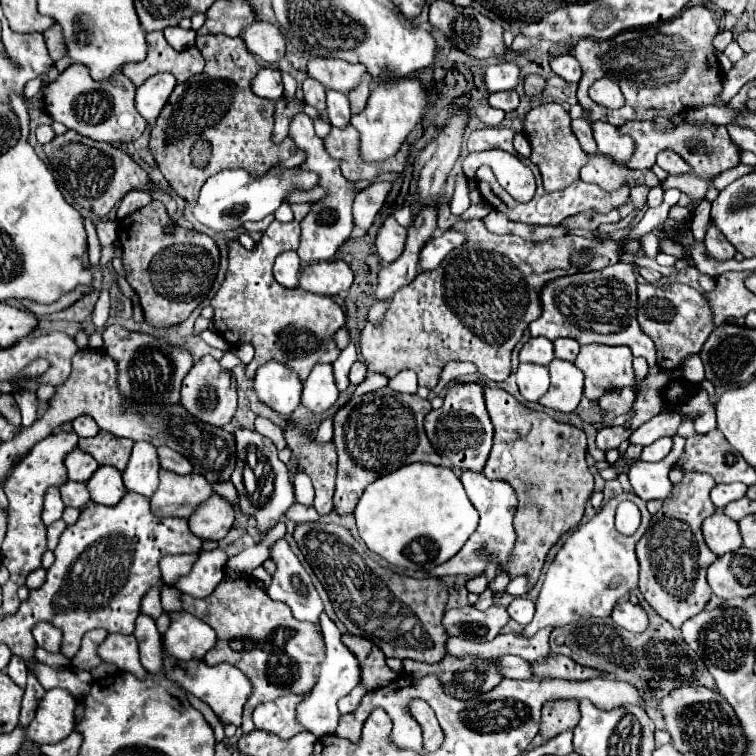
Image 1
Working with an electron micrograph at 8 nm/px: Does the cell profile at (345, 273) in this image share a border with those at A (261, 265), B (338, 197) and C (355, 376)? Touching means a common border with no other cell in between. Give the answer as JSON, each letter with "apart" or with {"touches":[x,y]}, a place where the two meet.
{"A":{"touches":[316,294]},"B":{"touches":[318,261]},"C":"apart"}

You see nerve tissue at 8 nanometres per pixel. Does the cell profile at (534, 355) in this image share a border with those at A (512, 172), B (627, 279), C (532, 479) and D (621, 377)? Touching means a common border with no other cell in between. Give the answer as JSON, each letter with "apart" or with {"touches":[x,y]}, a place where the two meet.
{"A":"apart","B":{"touches":[543,336]},"C":"apart","D":"apart"}

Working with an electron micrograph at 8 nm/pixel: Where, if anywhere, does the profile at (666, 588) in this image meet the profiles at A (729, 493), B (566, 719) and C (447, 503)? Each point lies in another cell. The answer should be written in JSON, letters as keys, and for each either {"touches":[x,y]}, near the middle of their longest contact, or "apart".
{"A":{"touches":[710,497]},"B":"apart","C":"apart"}

